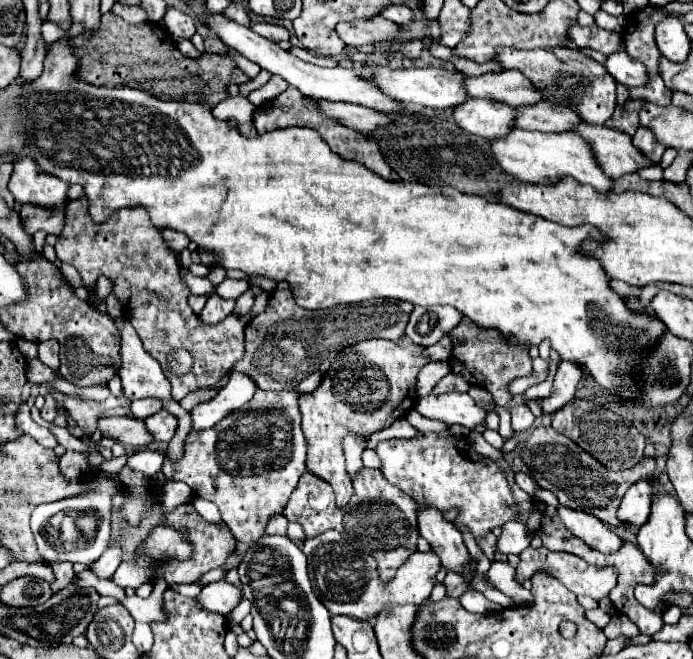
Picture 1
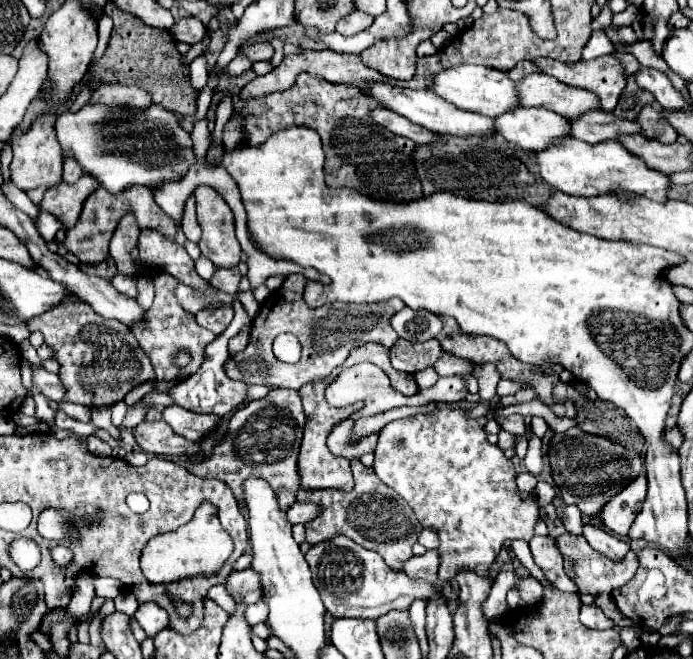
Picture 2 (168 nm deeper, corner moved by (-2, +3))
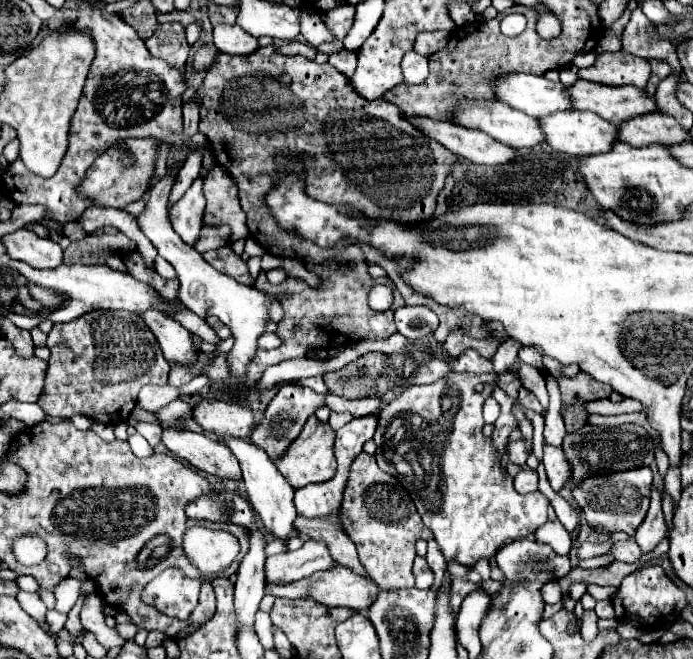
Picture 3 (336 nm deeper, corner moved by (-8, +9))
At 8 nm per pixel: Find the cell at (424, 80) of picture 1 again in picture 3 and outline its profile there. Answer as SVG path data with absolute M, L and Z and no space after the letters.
M509 74L495 82L497 100L529 114L529 116L549 116L549 112L573 110L571 96L565 84L551 82L543 76L533 74Z

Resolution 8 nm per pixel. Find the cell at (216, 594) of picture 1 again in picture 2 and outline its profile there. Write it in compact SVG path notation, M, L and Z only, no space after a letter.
M251 568L241 570L241 572L231 572L227 576L225 588L233 596L235 602L245 602L245 606L255 604L263 596L263 590L259 586L259 576Z

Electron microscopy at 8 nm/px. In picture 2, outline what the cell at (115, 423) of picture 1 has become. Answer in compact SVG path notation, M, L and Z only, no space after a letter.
M143 420L133 428L133 436L137 440L137 444L141 446L143 452L155 454L155 456L195 456L199 452L199 448L173 434L173 430L165 424L165 422L149 422Z

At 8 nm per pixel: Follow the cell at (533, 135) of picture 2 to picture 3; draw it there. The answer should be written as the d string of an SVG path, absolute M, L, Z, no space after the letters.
M571 110L571 112L555 112L551 116L545 116L541 120L541 128L547 136L547 144L553 150L571 154L571 156L593 156L593 154L603 154L609 152L611 146L619 140L619 128L613 126L611 122L603 120L601 116L593 112L583 112L583 110Z

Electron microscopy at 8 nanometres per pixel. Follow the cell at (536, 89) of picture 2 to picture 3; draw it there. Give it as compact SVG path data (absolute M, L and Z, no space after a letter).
M577 80L569 88L569 96L573 98L577 110L591 110L615 126L635 116L659 112L655 98L645 96L645 92L635 86L613 88L597 82Z

